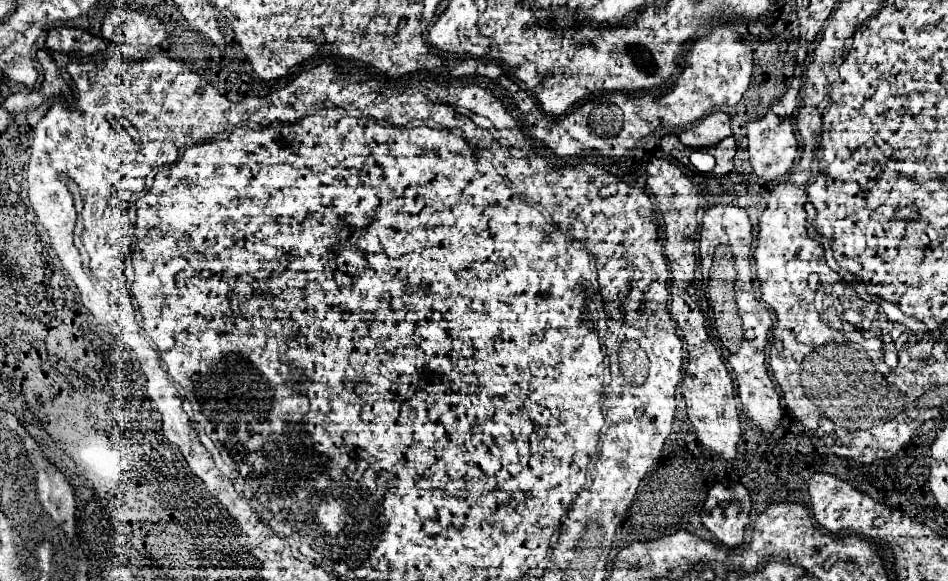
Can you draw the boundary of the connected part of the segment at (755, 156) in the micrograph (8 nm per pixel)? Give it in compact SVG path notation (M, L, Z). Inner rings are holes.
M792 87L780 99L780 103L778 103L776 109L768 109L766 117L762 117L758 121L752 121L746 127L746 131L748 131L750 163L752 163L754 173L760 179L764 179L764 181L774 181L774 179L784 177L792 169L792 163L794 163L794 157L796 157L796 151L798 151L798 141L796 141L796 135L794 135L794 129L792 129L792 121L790 121L790 117L792 117L790 111L794 111L794 105L788 99L788 95L794 95Z

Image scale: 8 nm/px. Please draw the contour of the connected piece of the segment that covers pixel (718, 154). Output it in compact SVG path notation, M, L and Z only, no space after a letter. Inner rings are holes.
M728 137L728 139L720 141L714 147L708 147L708 151L716 159L716 167L710 173L710 177L724 177L724 175L728 175L734 169L734 155L736 155L734 137Z

